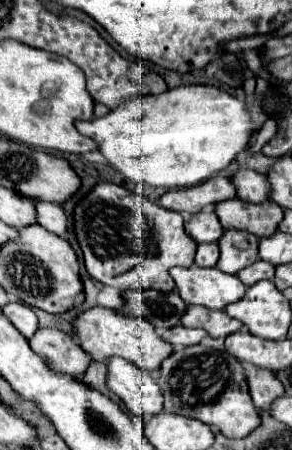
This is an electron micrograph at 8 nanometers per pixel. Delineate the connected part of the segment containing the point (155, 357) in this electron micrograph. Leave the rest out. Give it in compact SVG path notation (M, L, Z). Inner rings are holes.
M93 307L81 313L75 319L75 333L79 345L87 351L91 361L109 361L111 357L123 357L147 373L157 373L161 369L161 361L165 361L165 357L173 353L173 345L163 341L147 319L125 317L115 309Z

